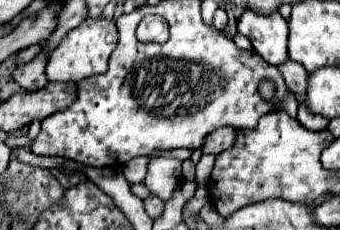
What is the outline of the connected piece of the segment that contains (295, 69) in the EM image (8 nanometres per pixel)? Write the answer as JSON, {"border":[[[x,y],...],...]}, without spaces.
{"border":[[[289,59],[289,61],[285,61],[283,65],[279,65],[279,71],[283,73],[287,87],[289,87],[295,95],[303,95],[303,93],[305,93],[309,73],[305,71],[305,67],[303,67],[301,63],[295,63],[295,61]]]}

